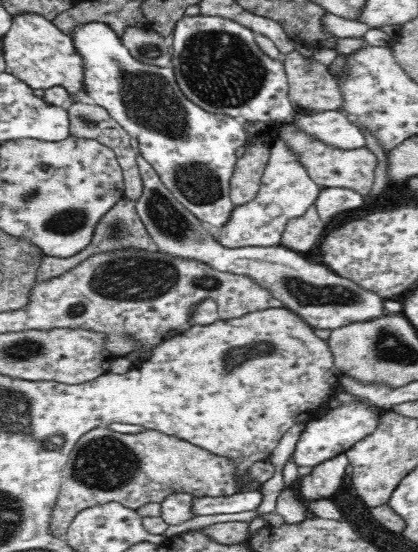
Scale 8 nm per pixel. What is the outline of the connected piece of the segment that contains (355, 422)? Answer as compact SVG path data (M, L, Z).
M348 392L336 393L334 397L339 400L340 406L331 407L331 410L323 418L314 416L305 429L300 432L293 452L293 458L295 458L293 461L298 467L318 466L325 460L345 453L356 442L360 442L360 439L364 438L364 436L372 434L372 430L378 429L382 410L379 410L379 408L372 410L372 408L365 406L364 403L360 403L357 396L348 394Z

